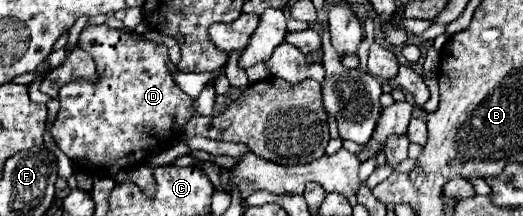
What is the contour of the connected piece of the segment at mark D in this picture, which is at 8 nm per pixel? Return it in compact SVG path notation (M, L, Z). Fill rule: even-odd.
M106 24L86 26L78 40L80 48L92 56L96 62L98 80L94 84L86 80L72 80L64 84L58 92L60 110L52 126L52 136L58 142L60 150L84 172L92 176L112 176L120 172L148 164L160 150L168 148L172 140L182 138L184 124L198 114L196 100L182 92L174 82L174 72L168 68L168 46L144 38L142 34L132 34L126 30L112 30Z

